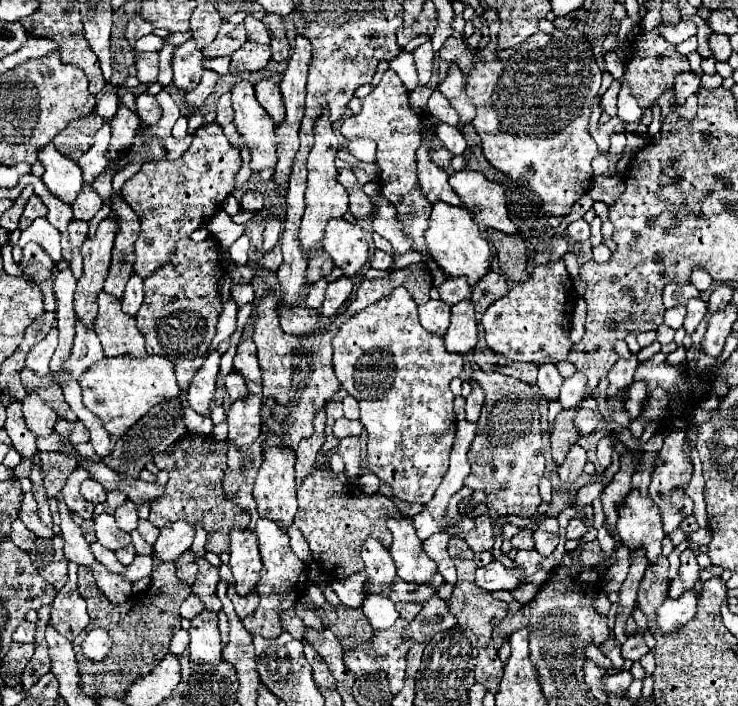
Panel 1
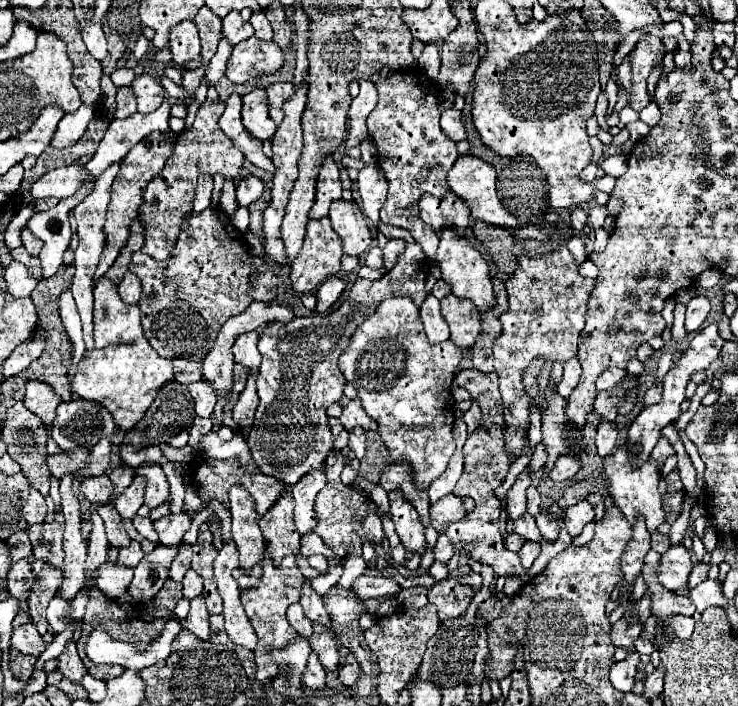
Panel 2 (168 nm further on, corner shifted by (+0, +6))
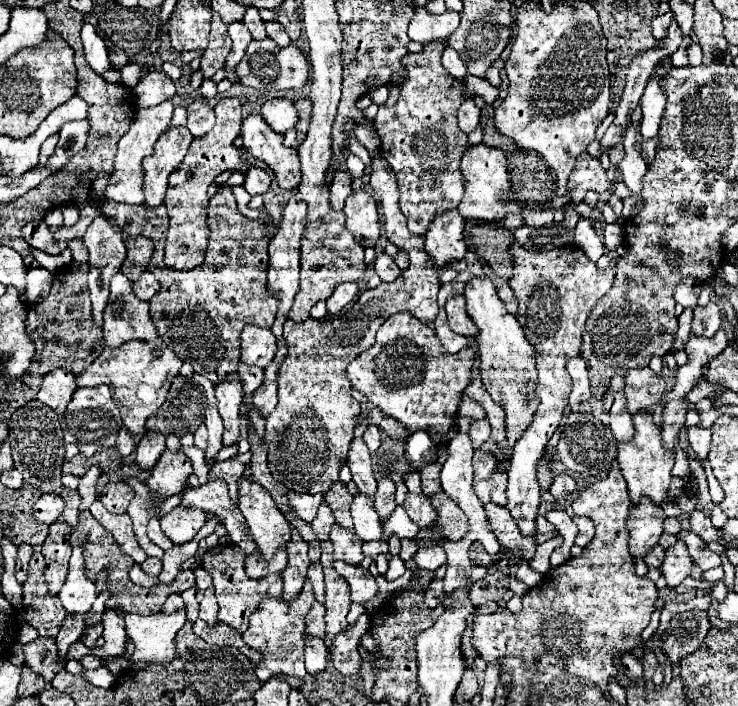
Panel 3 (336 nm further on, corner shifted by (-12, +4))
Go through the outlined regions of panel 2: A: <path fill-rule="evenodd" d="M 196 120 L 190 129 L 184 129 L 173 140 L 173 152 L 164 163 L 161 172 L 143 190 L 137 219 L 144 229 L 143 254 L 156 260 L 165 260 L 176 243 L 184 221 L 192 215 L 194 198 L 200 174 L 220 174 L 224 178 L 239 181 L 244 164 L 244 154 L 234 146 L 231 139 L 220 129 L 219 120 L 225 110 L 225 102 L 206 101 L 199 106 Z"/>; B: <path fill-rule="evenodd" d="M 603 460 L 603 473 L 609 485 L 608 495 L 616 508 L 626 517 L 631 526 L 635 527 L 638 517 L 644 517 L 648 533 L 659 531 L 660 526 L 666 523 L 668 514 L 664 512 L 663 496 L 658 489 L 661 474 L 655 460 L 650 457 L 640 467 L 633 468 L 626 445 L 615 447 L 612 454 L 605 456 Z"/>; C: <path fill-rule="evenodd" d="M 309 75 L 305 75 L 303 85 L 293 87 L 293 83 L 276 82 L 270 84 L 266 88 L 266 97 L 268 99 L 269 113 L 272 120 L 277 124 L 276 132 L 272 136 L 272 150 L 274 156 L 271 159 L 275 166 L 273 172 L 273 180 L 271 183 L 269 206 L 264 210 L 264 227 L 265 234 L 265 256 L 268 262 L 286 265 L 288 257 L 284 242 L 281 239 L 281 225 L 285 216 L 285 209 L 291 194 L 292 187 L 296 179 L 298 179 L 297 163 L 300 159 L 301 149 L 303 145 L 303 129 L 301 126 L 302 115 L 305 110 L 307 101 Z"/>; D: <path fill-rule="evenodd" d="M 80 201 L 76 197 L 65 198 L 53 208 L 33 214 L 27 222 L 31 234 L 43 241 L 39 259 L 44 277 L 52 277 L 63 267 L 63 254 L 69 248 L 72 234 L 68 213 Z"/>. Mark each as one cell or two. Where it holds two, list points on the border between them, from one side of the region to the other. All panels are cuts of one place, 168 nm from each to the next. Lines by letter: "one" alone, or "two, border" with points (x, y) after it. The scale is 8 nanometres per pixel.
A: one
B: one
C: two, border (293, 87), (291, 95), (281, 105), (283, 115), (281, 122), (277, 125)
D: one

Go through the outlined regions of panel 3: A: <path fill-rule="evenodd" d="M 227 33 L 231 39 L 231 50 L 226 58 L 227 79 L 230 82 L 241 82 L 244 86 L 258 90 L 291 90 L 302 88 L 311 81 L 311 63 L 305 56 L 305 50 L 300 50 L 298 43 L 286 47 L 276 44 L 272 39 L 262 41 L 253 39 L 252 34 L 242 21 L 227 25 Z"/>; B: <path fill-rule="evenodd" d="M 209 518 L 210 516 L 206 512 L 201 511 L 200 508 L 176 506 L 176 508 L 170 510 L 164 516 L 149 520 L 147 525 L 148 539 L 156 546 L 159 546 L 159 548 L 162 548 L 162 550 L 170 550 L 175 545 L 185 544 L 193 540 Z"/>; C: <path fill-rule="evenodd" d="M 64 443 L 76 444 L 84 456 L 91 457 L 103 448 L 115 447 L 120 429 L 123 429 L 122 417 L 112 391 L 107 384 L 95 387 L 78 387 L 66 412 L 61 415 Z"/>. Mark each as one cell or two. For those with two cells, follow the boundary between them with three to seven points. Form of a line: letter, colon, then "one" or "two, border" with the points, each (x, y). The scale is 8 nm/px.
A: two, border (253, 39), (246, 46), (243, 56), (235, 66), (235, 74), (238, 81)
B: two, border (159, 517), (158, 522), (161, 531), (174, 545)
C: one

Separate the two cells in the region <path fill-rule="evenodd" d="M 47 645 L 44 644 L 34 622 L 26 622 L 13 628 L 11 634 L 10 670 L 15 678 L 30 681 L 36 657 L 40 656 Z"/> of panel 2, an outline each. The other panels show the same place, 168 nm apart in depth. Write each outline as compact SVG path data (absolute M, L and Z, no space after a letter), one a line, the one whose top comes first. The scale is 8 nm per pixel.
M29 621L13 628L11 649L18 650L24 655L31 654L32 657L38 657L46 648L47 645L44 644L43 638L41 638L34 622Z
M10 650L10 670L14 674L15 678L22 681L30 681L33 676L32 670L36 662L36 657L32 657L31 654L22 654L18 650Z

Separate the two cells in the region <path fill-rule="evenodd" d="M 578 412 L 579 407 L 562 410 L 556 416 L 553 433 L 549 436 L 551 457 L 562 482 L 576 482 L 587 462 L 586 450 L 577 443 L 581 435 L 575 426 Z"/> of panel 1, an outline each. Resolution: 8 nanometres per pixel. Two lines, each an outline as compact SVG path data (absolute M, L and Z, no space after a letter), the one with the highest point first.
M579 407L562 410L553 424L553 433L550 435L550 452L556 466L563 464L568 451L580 438L579 428L575 426L575 418Z
M578 443L568 451L563 464L557 465L558 478L562 482L576 482L583 474L587 462L586 450Z

